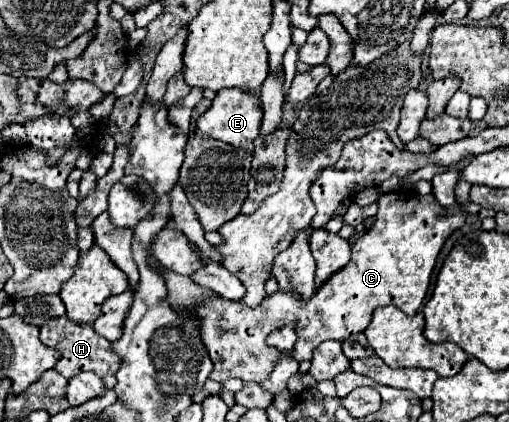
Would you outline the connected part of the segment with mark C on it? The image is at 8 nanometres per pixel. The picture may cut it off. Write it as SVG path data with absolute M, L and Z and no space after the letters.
M389 192L383 194L379 200L379 212L373 218L371 228L359 236L353 244L353 254L351 254L351 262L347 266L343 266L339 272L335 272L333 276L329 276L317 290L315 294L305 302L297 292L283 292L277 290L275 294L267 296L259 306L249 308L241 302L231 302L221 298L219 294L207 290L207 288L199 288L197 284L191 282L189 276L181 276L175 274L167 268L163 268L153 256L151 256L151 266L155 266L155 270L165 278L165 286L167 286L167 302L171 304L171 308L175 312L187 312L191 314L197 322L199 322L199 334L203 340L203 346L207 348L215 368L209 374L211 380L217 382L225 382L229 378L241 378L241 380L251 380L251 382L263 382L275 368L277 360L283 356L283 352L279 352L277 348L271 348L265 344L267 336L273 330L279 330L287 324L295 324L295 332L297 332L297 342L293 346L293 350L289 352L297 362L301 360L311 360L313 350L323 342L323 340L347 340L353 334L359 334L367 328L371 314L375 308L379 306L397 306L401 308L405 314L413 316L419 306L425 300L427 288L429 288L429 280L431 280L431 272L435 268L435 260L437 254L443 246L443 242L451 236L453 230L457 230L463 222L465 222L465 212L453 214L453 216L443 216L445 208L441 208L435 200L433 194L429 196L417 196L413 192Z

